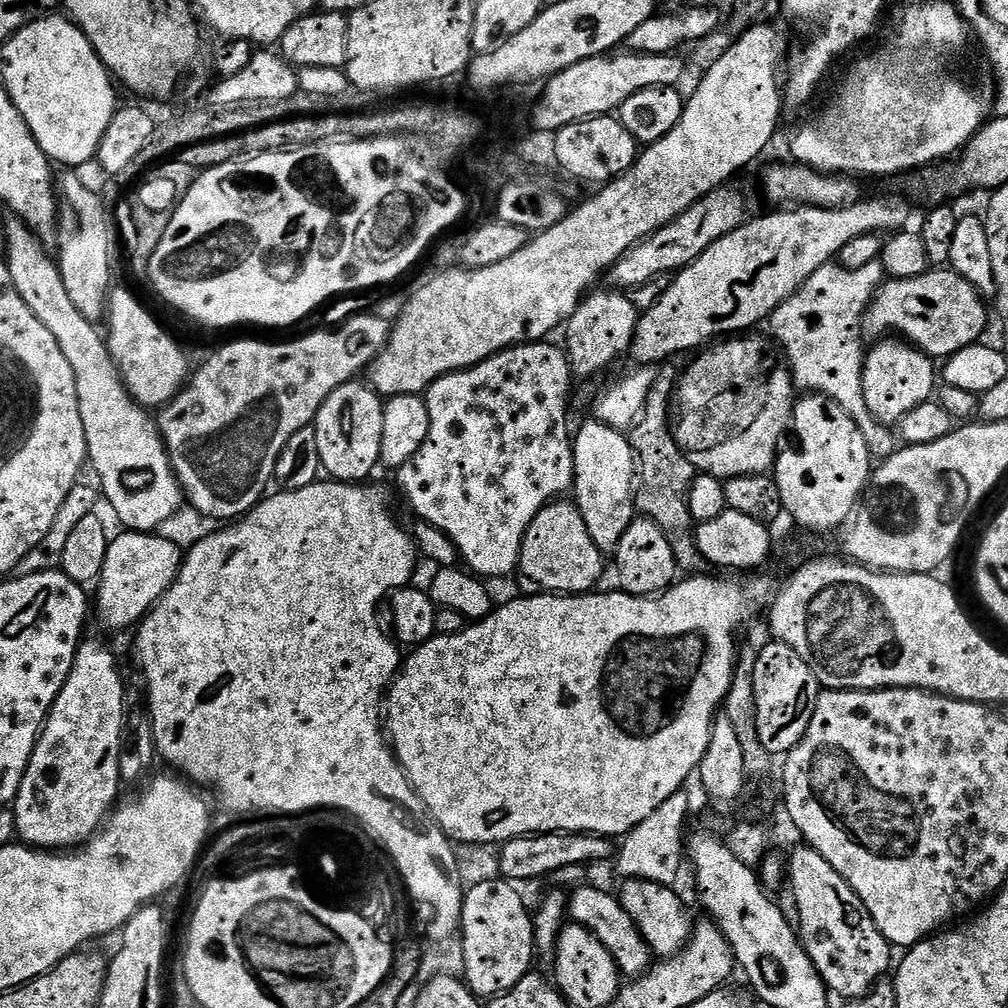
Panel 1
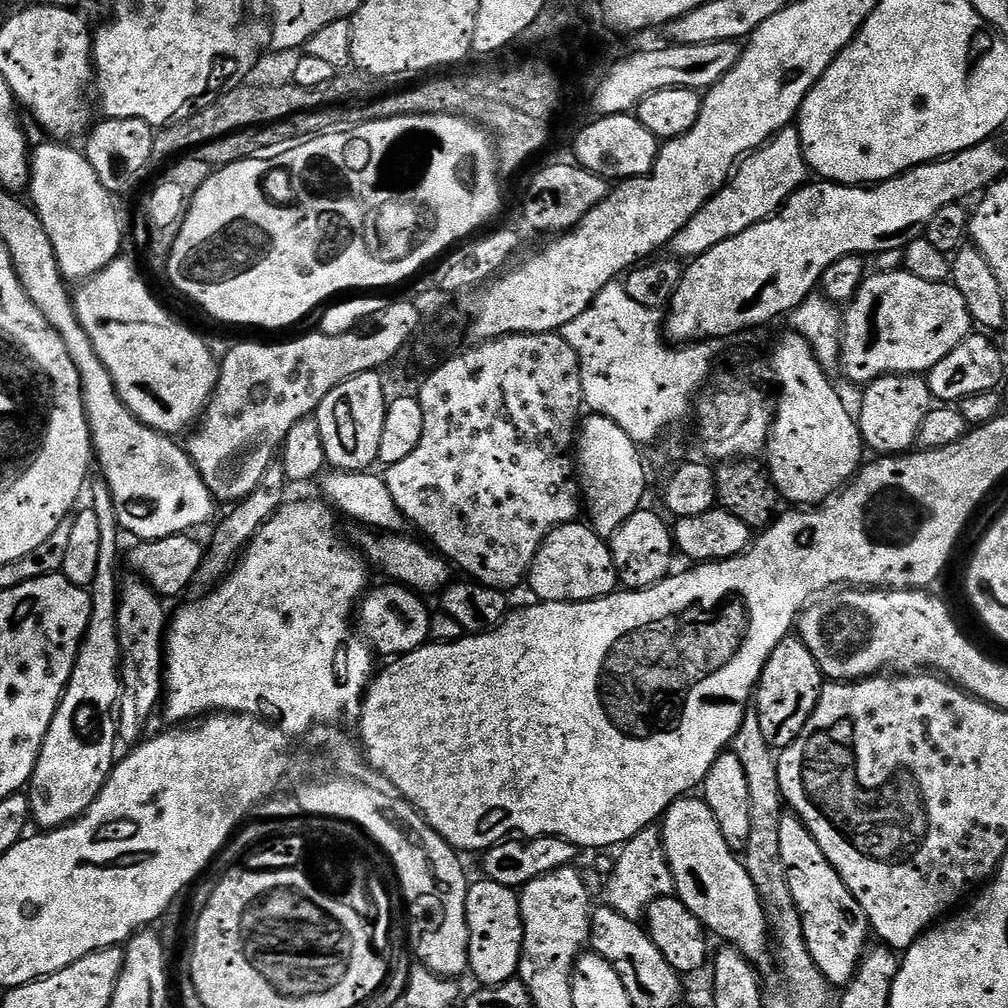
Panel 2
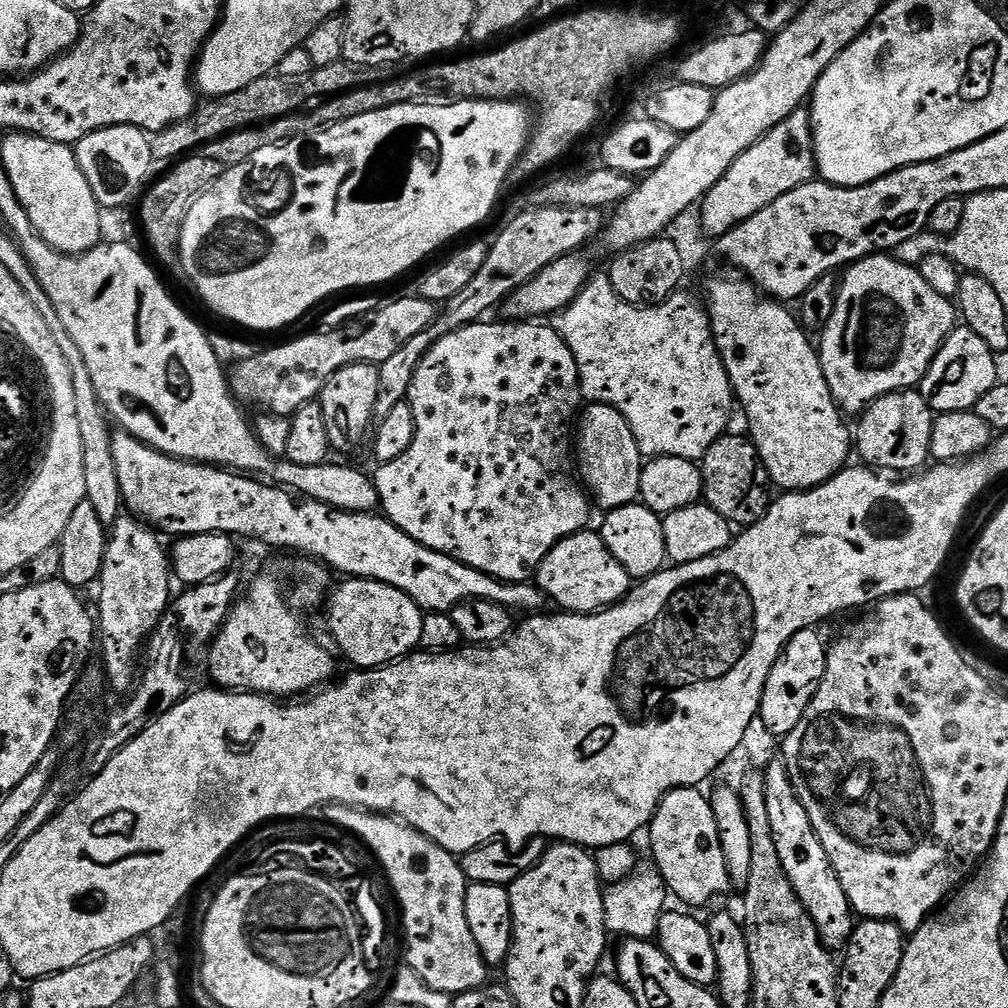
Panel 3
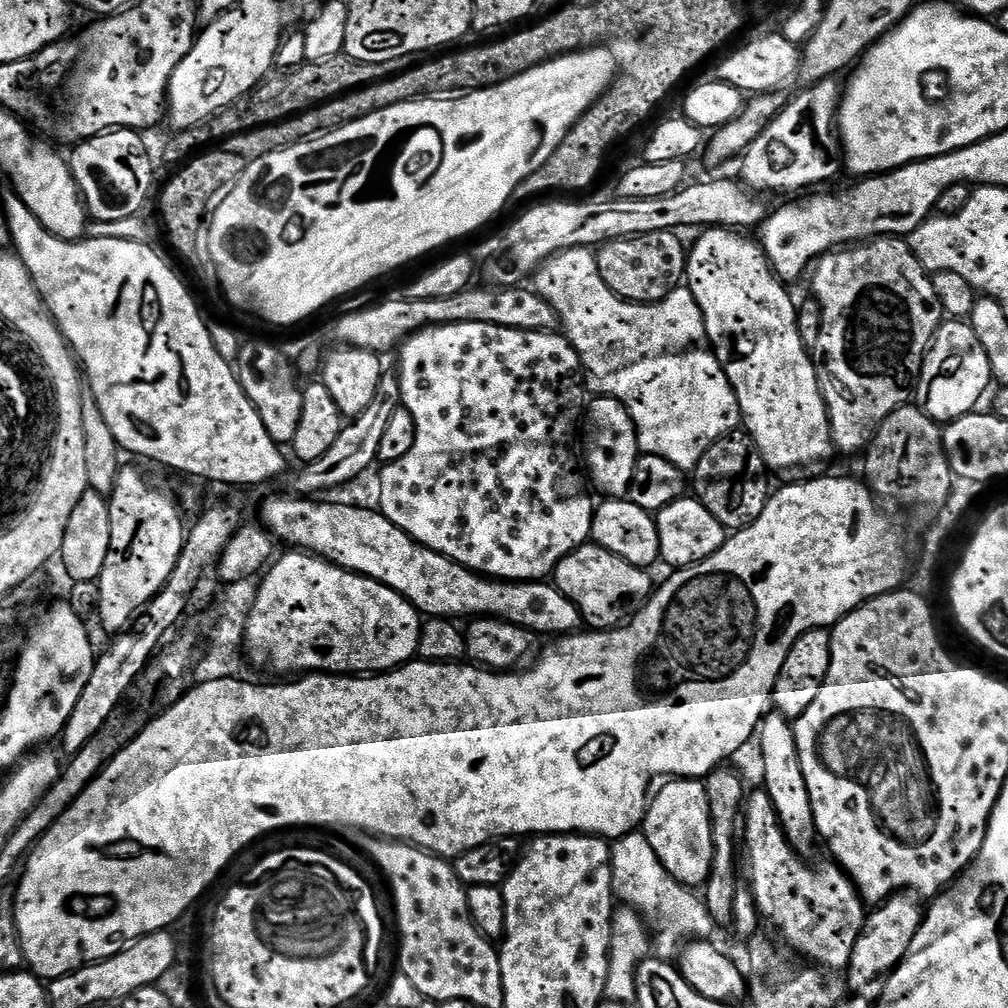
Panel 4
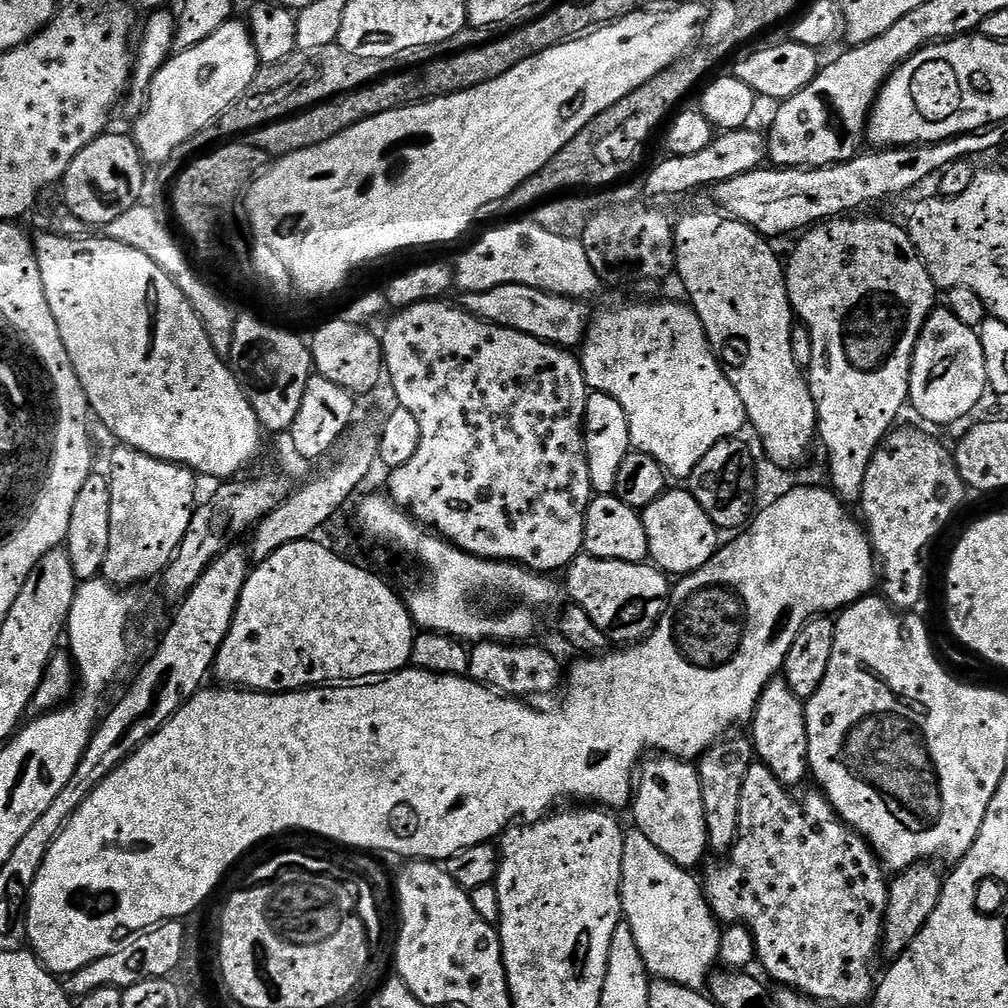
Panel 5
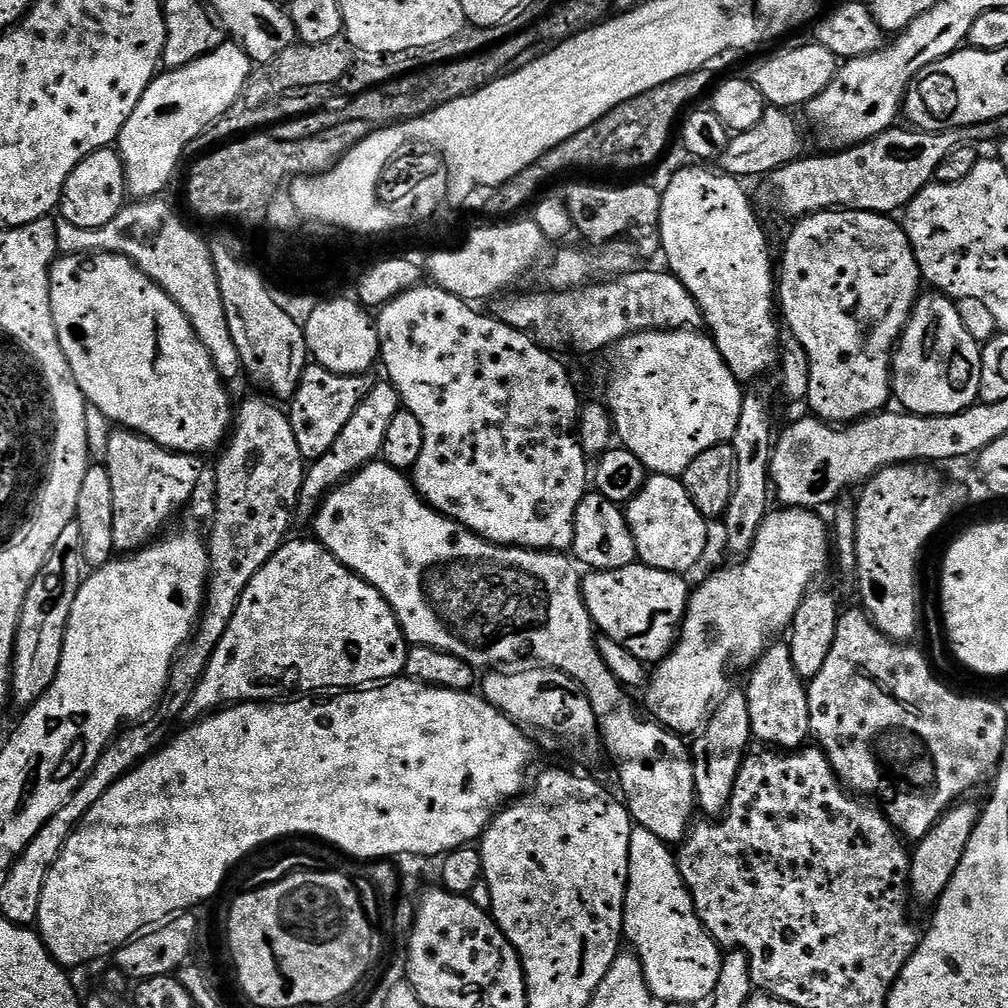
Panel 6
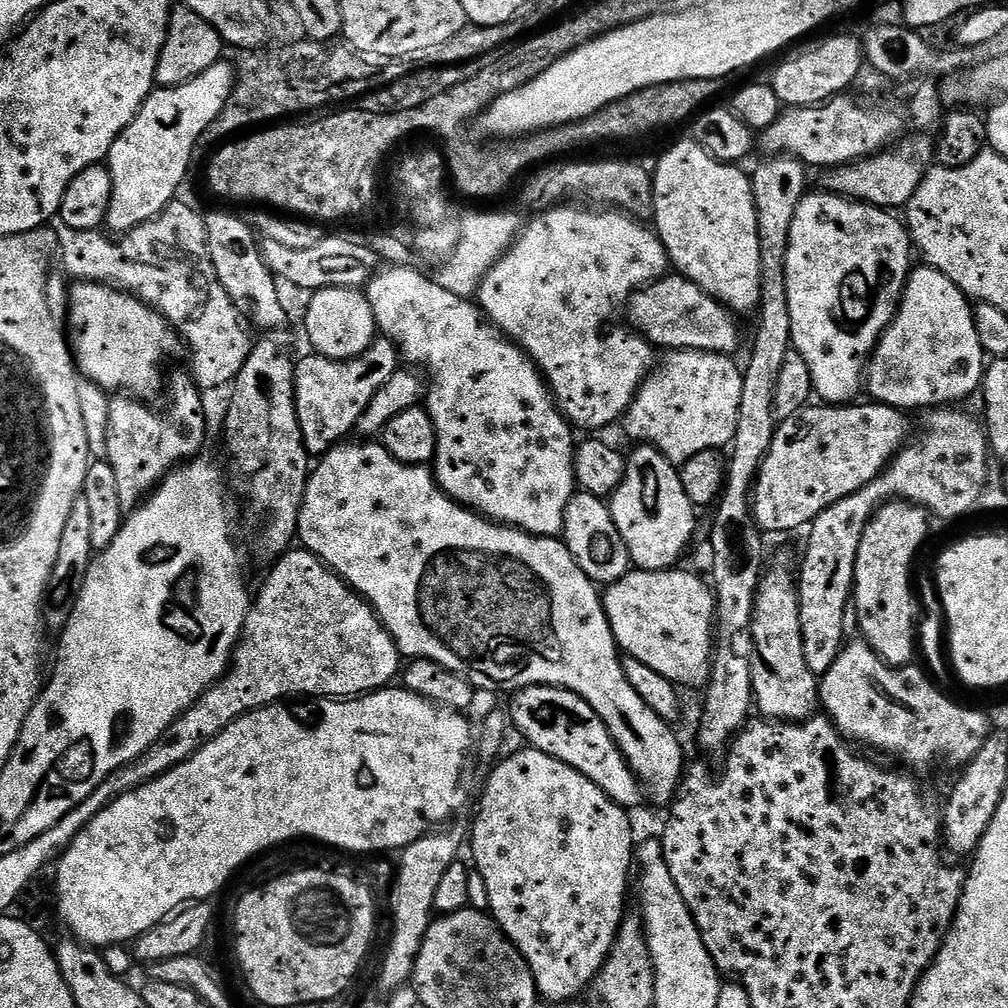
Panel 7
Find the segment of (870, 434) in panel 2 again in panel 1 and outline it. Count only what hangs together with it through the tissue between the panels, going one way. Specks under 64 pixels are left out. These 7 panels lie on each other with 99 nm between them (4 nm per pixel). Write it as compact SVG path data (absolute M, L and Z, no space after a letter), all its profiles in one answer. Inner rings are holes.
M884 338L873 344L876 345L867 349L864 358L862 394L870 414L874 414L878 423L896 426L902 417L914 410L914 406L922 406L927 400L933 399L938 388L938 368L936 370L932 365L935 364L933 357L903 338Z

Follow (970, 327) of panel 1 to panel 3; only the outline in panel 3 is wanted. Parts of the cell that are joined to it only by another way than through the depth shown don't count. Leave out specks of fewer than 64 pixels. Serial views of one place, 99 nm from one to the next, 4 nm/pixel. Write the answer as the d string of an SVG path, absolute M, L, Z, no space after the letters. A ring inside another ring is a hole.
M877 254L874 256L863 256L855 264L847 265L843 269L842 279L838 284L836 293L836 305L834 306L834 314L830 314L830 322L822 330L822 335L818 340L818 351L820 354L820 365L822 366L822 374L826 378L826 382L832 391L832 397L836 403L840 405L845 413L855 414L863 413L872 401L882 398L891 392L907 392L920 386L924 376L928 372L928 368L935 360L935 356L939 353L940 348L946 342L947 338L958 327L958 308L949 297L938 294L938 290L932 289L926 282L926 278L922 278L919 267L911 264L902 264L892 254Z

